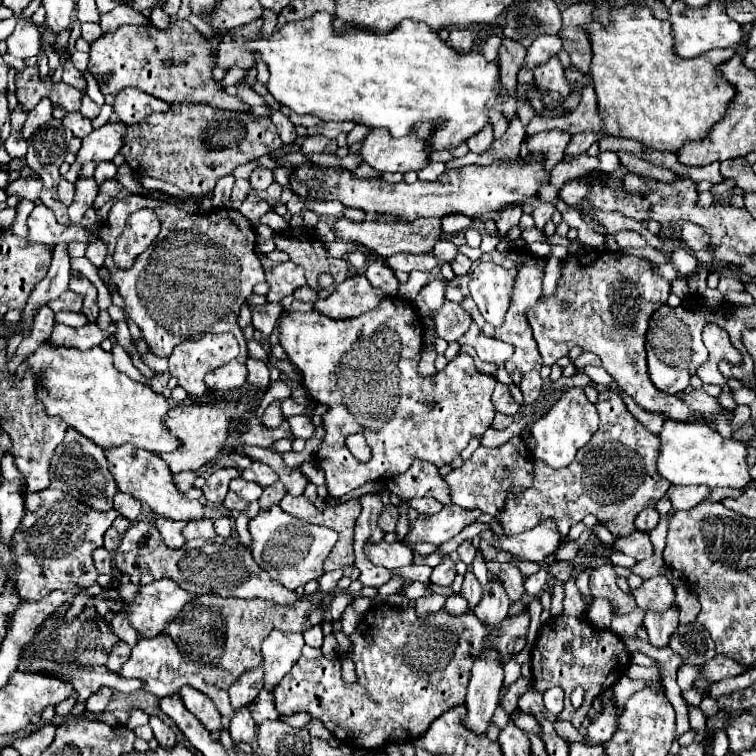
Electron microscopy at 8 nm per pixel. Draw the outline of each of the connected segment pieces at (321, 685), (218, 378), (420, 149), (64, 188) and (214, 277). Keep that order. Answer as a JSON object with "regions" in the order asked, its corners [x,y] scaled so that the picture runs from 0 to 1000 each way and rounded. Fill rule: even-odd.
{"regions":[[[[515,799],[491,807],[462,841],[472,892],[467,905],[451,899],[448,873],[396,870],[361,913],[366,942],[406,942],[422,950],[446,979],[470,992],[493,992],[517,979],[552,979],[575,950],[612,931],[626,876],[642,868],[644,860],[655,860],[668,878],[679,868],[681,847],[694,844],[700,831],[700,810],[649,831],[631,820],[626,810],[597,815],[583,804],[575,812],[552,815],[549,804]]],[[[324,460],[324,474],[316,471],[306,479],[306,481],[298,481],[295,487],[287,487],[282,492],[274,495],[274,511],[284,519],[300,519],[300,516],[316,516],[324,511],[324,503],[327,503],[327,487],[324,487],[324,476],[329,474],[327,468],[327,460]]],[[[552,161],[549,172],[533,183],[520,183],[515,172],[496,169],[480,185],[478,206],[501,228],[554,228],[567,212],[562,204],[567,177],[573,177],[573,167],[567,161]]],[[[81,235],[81,241],[78,241],[78,246],[75,246],[75,257],[78,257],[78,265],[86,270],[86,272],[91,272],[94,267],[97,267],[97,257],[99,257],[99,246],[91,241],[91,238],[86,238],[86,235]]],[[[173,257],[149,270],[131,315],[142,323],[136,352],[144,357],[173,423],[184,431],[205,471],[221,474],[234,455],[263,450],[276,439],[306,439],[316,460],[327,458],[313,431],[313,415],[335,386],[335,378],[348,373],[351,365],[337,336],[337,304],[319,280],[295,275],[274,283],[247,283],[216,265]],[[187,275],[200,275],[210,286],[213,310],[181,341],[176,357],[155,357],[147,344],[149,320],[165,302],[171,283]]]]}

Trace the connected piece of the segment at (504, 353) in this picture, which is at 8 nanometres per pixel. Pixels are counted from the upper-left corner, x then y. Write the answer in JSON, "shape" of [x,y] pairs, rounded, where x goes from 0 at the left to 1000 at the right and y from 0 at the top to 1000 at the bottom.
{"shape":[[[623,426],[620,437],[604,450],[610,458],[620,455],[631,463],[631,471],[642,479],[655,479],[655,481],[665,481],[679,471],[679,458],[657,450],[657,447],[647,447],[642,442],[634,439],[634,431],[628,426]]]}

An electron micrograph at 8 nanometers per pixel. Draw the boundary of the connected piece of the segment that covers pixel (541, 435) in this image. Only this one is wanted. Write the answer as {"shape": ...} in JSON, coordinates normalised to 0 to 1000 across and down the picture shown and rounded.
{"shape":[[[753,513],[716,553],[705,558],[702,574],[710,582],[705,603],[731,619],[750,616],[761,606],[763,595],[782,582],[782,577],[790,571],[790,563],[792,563],[792,553],[787,537],[774,526],[769,513]]]}

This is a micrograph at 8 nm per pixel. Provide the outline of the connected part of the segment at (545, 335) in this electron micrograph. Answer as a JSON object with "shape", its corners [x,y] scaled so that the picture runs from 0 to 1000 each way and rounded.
{"shape":[[[776,333],[776,336],[753,336],[745,341],[742,368],[737,384],[726,394],[716,394],[708,405],[694,413],[694,421],[705,437],[705,447],[718,471],[718,481],[731,484],[739,474],[750,471],[758,458],[769,458],[792,471],[795,484],[808,495],[808,500],[856,545],[869,545],[882,556],[917,556],[914,542],[896,524],[872,519],[856,495],[856,471],[853,471],[853,439],[858,434],[858,421],[866,410],[882,402],[888,386],[888,373],[869,362],[869,354],[856,344],[821,333]]]}

